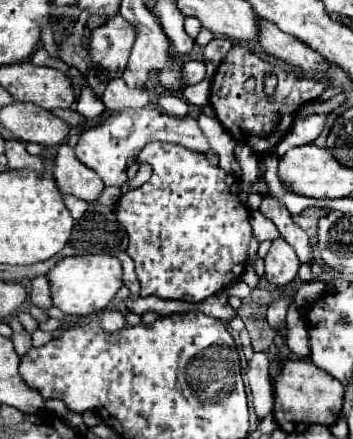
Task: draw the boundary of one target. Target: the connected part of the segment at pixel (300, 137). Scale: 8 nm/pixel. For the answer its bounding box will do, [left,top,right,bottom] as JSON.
[275,116,324,158]

